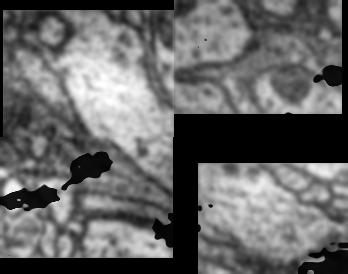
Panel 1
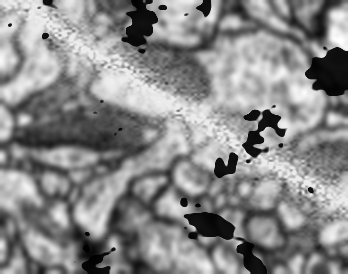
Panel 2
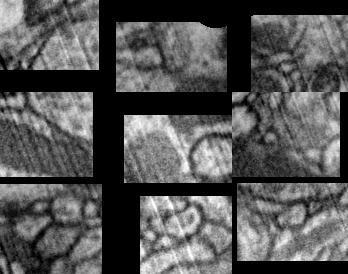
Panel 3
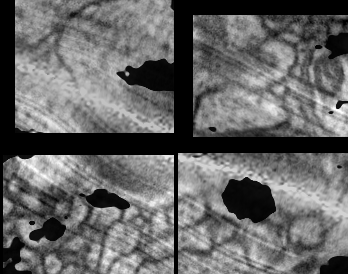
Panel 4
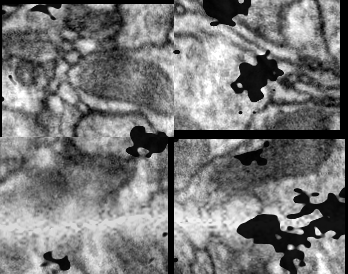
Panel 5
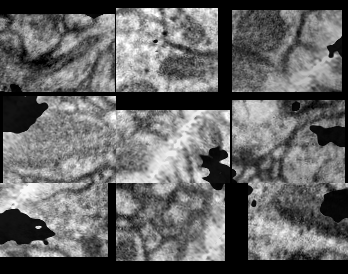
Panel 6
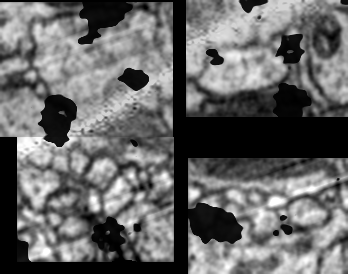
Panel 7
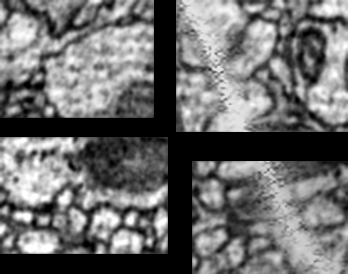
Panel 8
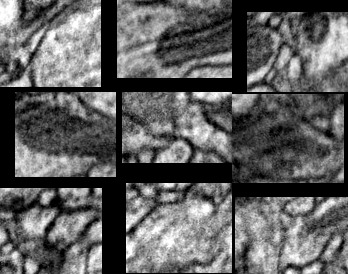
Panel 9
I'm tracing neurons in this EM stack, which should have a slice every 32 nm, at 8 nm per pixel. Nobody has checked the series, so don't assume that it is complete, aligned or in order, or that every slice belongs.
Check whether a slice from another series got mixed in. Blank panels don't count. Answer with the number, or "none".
1

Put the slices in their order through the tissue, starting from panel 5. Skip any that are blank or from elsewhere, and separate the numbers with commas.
5, 9, 3, 2, 6, 4, 8, 7

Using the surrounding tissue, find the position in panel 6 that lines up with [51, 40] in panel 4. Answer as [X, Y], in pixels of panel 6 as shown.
[274, 154]

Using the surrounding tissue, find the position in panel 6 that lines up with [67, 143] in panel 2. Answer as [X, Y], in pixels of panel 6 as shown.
[70, 154]

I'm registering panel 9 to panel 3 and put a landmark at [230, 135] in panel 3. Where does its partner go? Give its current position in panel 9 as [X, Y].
[220, 65]

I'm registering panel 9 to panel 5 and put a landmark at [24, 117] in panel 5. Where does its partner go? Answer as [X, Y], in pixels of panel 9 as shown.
[326, 76]

